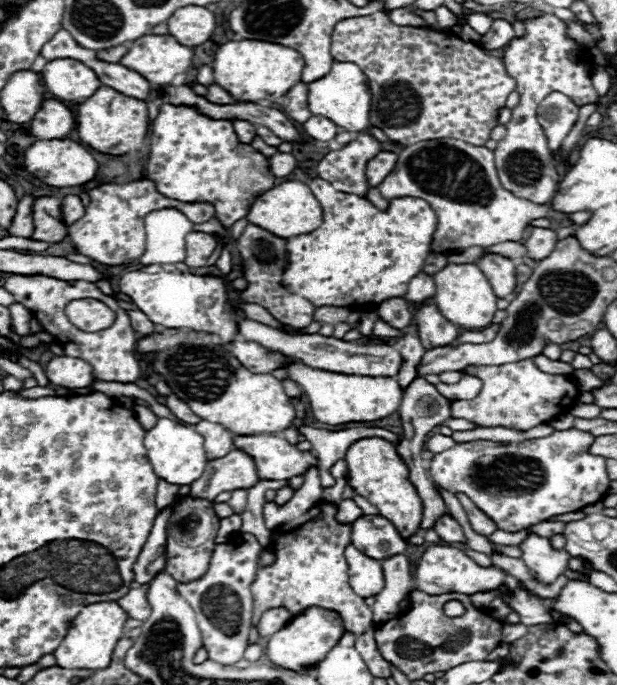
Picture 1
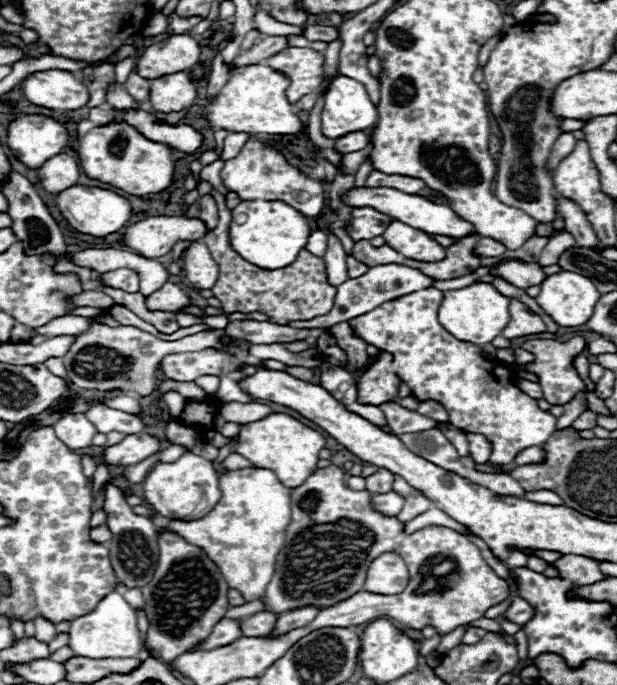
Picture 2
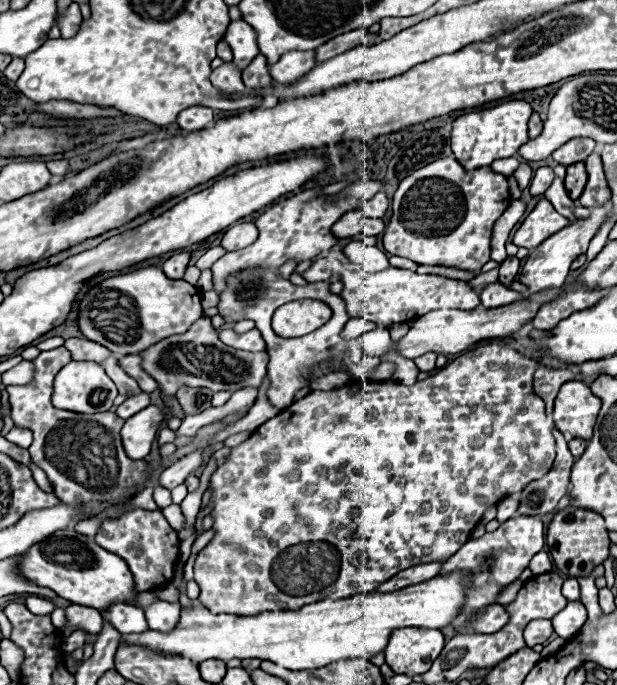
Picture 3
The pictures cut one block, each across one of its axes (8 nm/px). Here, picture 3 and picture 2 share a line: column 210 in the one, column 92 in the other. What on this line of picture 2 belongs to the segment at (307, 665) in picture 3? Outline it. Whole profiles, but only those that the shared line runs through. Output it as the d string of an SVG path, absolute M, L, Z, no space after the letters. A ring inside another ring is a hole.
M118 590L110 592L104 600L100 600L92 614L72 620L68 636L70 636L68 648L74 652L74 656L84 656L84 658L94 658L94 660L132 658L132 656L138 656L142 648L140 632L136 626L136 612Z

